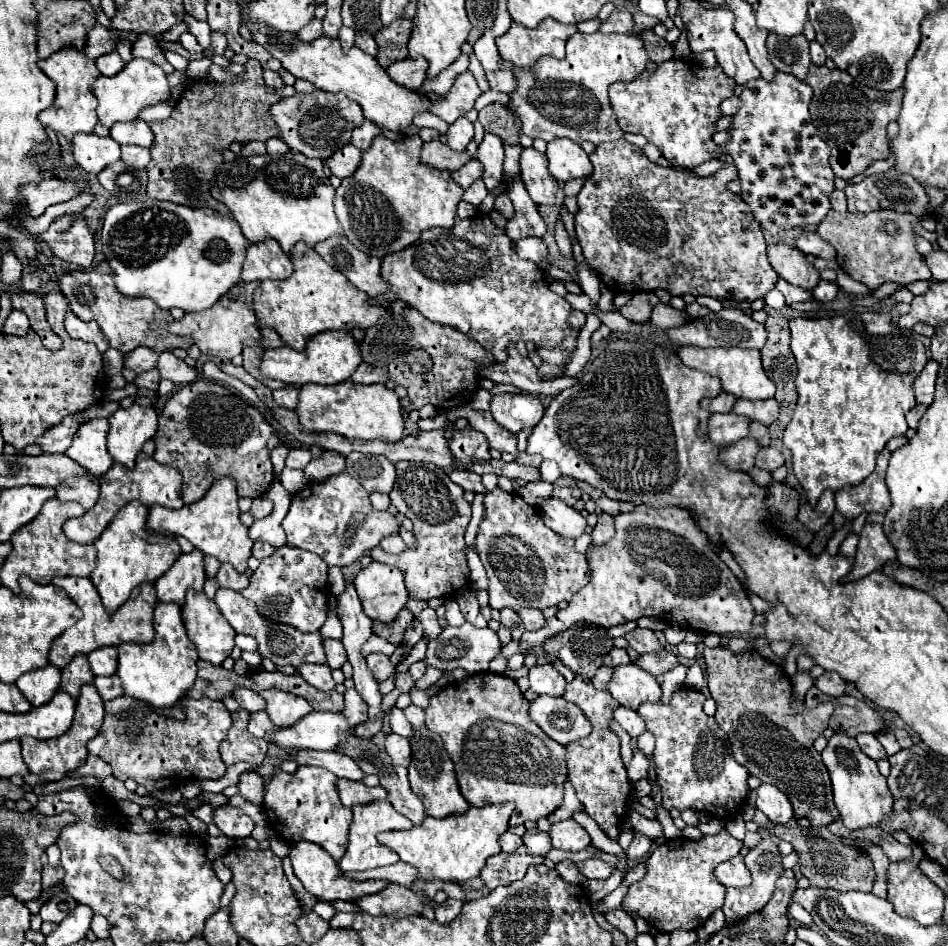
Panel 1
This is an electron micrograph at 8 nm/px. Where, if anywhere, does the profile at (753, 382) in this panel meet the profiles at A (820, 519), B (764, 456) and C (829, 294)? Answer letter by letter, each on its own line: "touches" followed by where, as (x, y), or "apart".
A: apart
B: apart
C: apart

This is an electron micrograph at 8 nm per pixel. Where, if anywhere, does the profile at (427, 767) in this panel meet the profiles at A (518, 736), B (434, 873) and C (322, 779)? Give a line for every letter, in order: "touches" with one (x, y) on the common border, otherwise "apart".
A: touches (451, 761)
B: touches (449, 815)
C: apart

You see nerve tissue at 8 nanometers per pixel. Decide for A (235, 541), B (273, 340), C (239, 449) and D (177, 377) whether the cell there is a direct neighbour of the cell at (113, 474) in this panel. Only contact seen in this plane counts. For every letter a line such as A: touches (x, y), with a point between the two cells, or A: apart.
A: touches (167, 507)
B: apart
C: touches (179, 473)
D: apart

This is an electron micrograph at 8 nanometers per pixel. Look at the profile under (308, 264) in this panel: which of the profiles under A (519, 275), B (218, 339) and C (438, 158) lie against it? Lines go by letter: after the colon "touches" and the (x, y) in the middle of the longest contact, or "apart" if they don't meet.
A: touches (372, 303)
B: touches (253, 308)
C: apart

